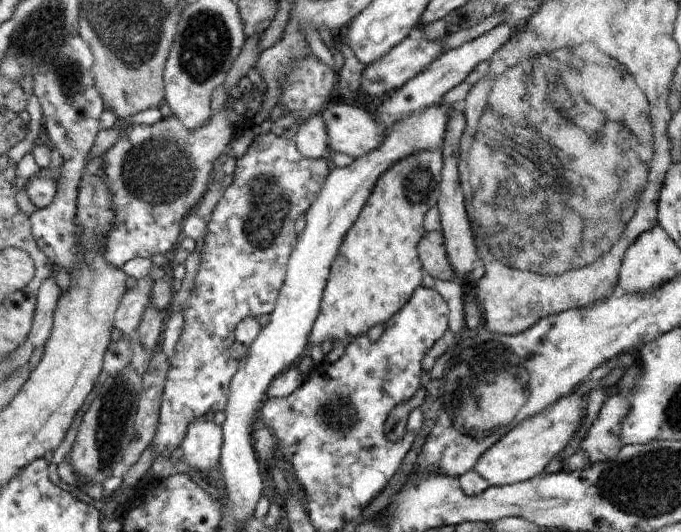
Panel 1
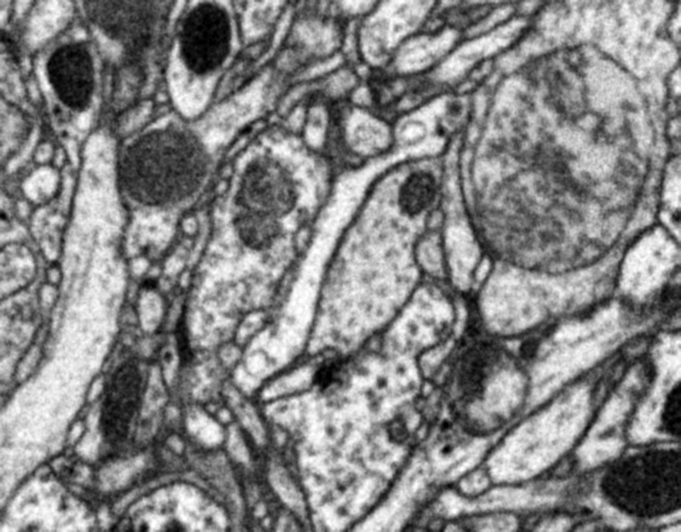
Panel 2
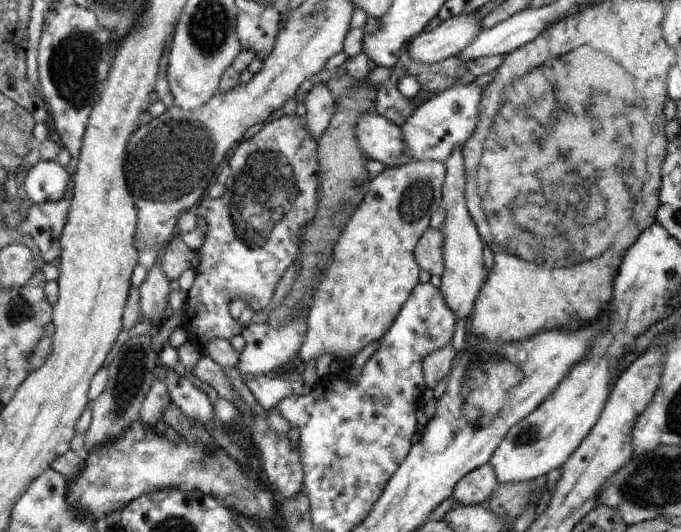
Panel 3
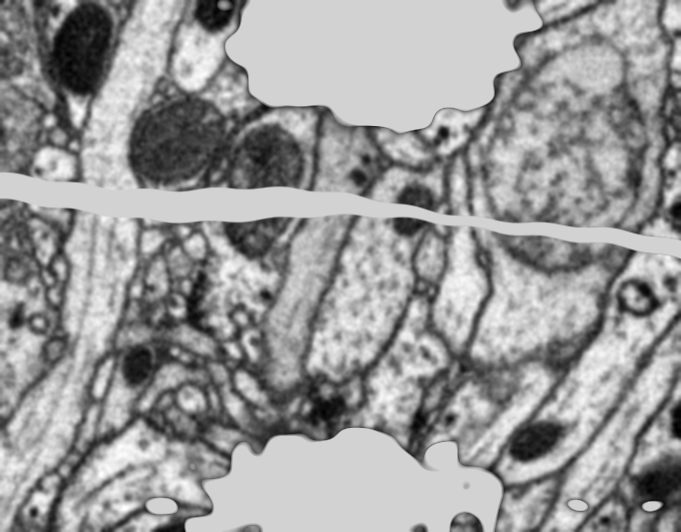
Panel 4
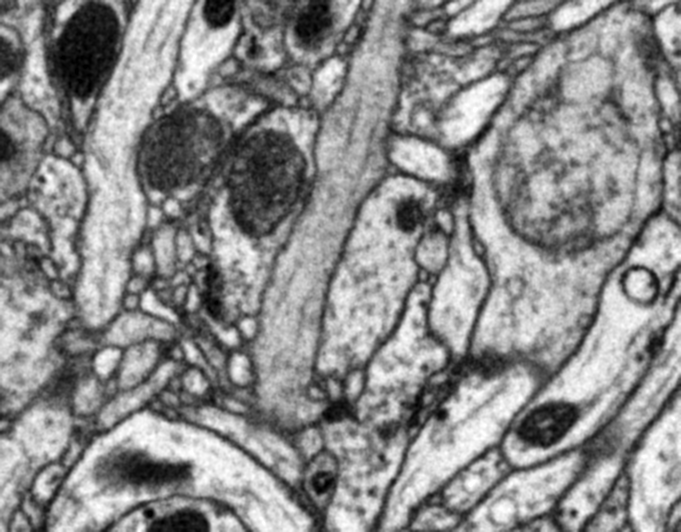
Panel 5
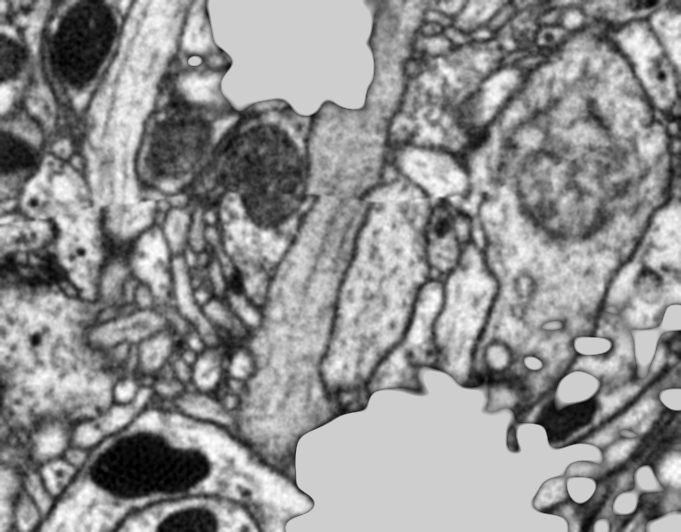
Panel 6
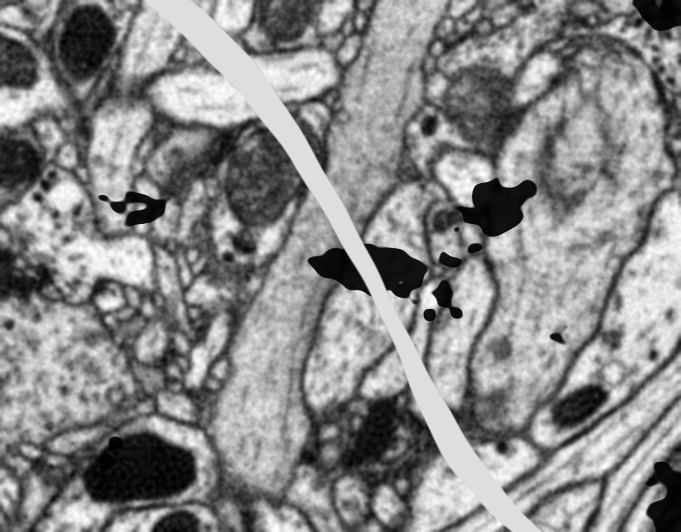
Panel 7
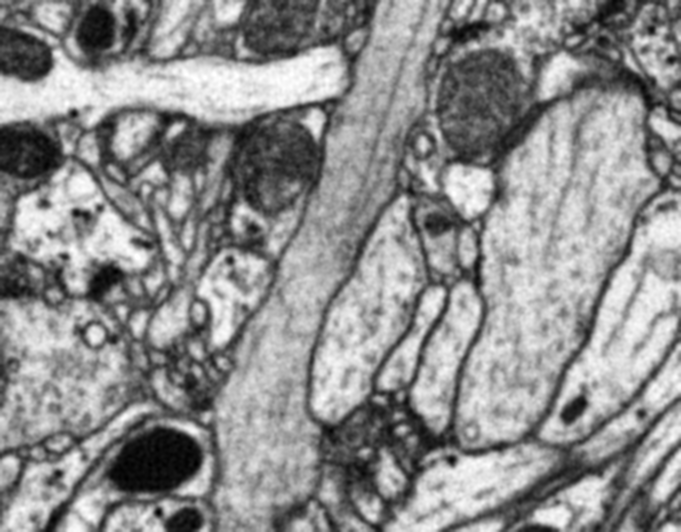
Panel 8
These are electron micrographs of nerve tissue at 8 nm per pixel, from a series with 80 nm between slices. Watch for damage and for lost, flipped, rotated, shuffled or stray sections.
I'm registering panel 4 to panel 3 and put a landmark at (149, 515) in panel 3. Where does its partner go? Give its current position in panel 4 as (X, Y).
(148, 525)

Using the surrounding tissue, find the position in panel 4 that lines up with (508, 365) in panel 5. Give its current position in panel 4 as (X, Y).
(506, 380)

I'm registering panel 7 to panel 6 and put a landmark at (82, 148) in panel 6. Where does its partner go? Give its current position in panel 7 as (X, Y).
(77, 156)

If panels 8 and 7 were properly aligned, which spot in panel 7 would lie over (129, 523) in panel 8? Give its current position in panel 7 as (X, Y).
(125, 526)

